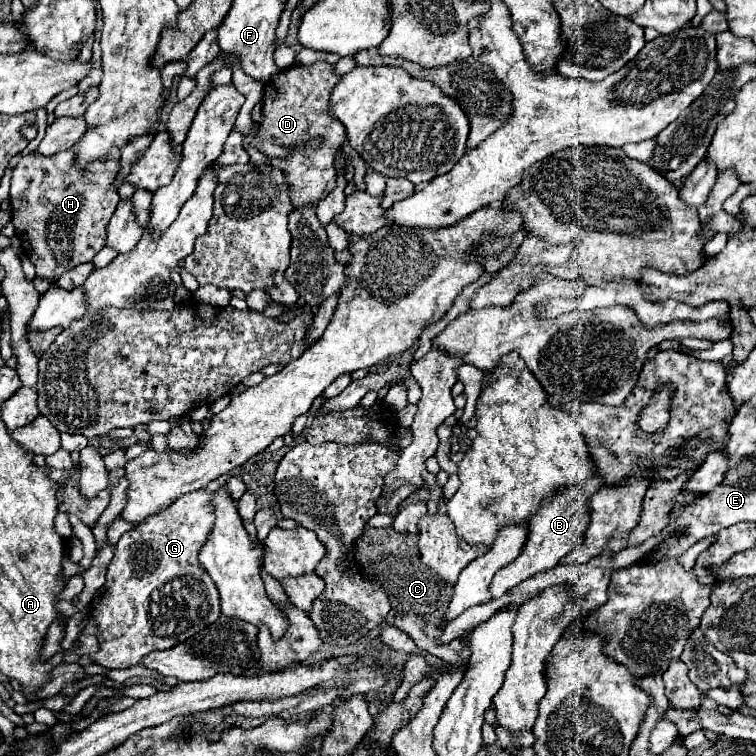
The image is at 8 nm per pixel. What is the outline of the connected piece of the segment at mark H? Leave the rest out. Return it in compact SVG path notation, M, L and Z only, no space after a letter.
M112 148L101 160L91 162L86 168L77 169L73 165L73 151L61 151L51 157L39 155L37 151L21 157L19 165L13 169L11 177L11 223L15 227L15 235L21 241L25 255L33 261L39 277L55 277L59 279L63 273L71 271L75 265L91 261L105 245L105 227L117 209L119 195L115 187L115 177L121 169L121 152Z

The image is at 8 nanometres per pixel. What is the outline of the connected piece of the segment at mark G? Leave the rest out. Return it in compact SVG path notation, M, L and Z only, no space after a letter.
M191 491L179 497L165 511L159 511L155 517L141 521L141 525L123 533L115 545L115 555L107 567L107 583L93 595L89 605L89 617L97 625L99 651L89 655L89 659L107 669L129 669L141 663L145 655L155 649L171 649L209 627L219 619L219 591L213 585L211 577L201 567L197 553L207 541L207 535L213 525L213 511L209 507L213 493Z

